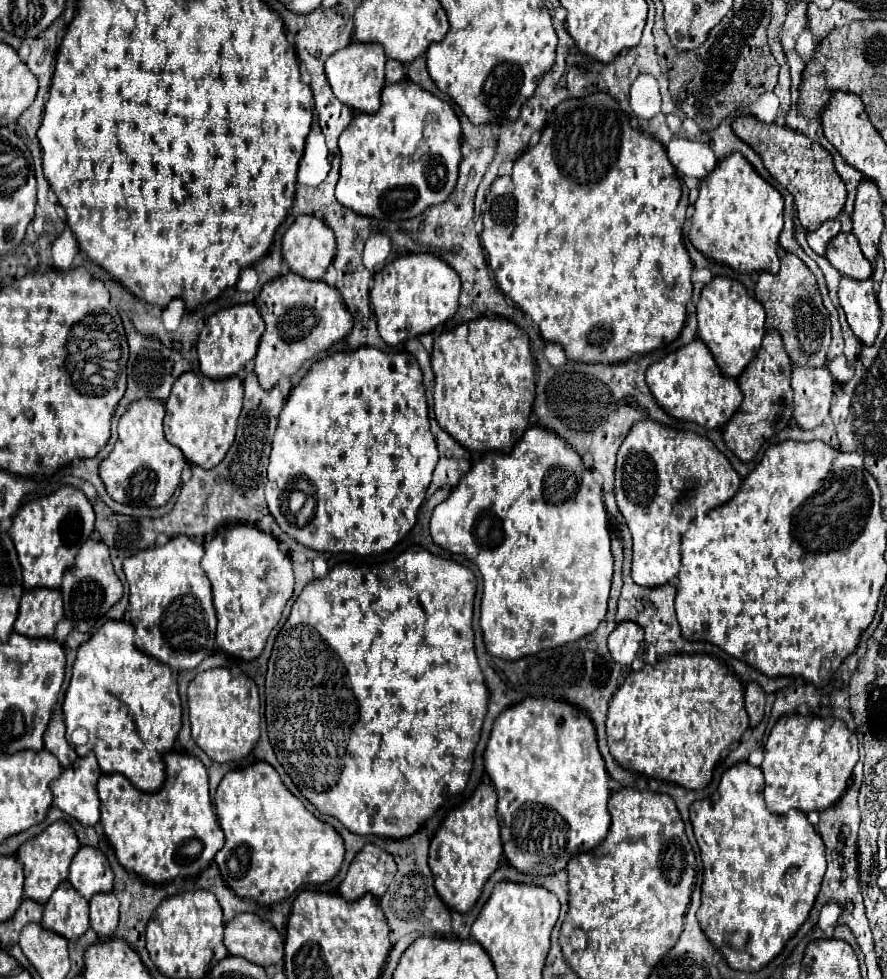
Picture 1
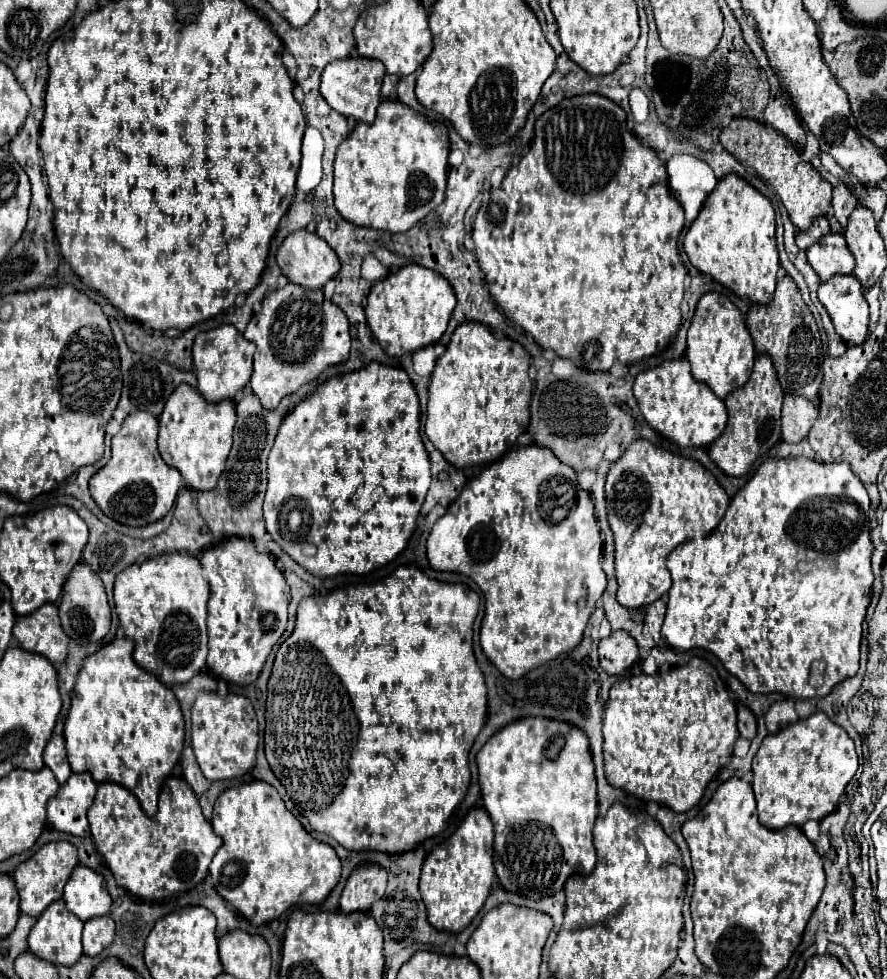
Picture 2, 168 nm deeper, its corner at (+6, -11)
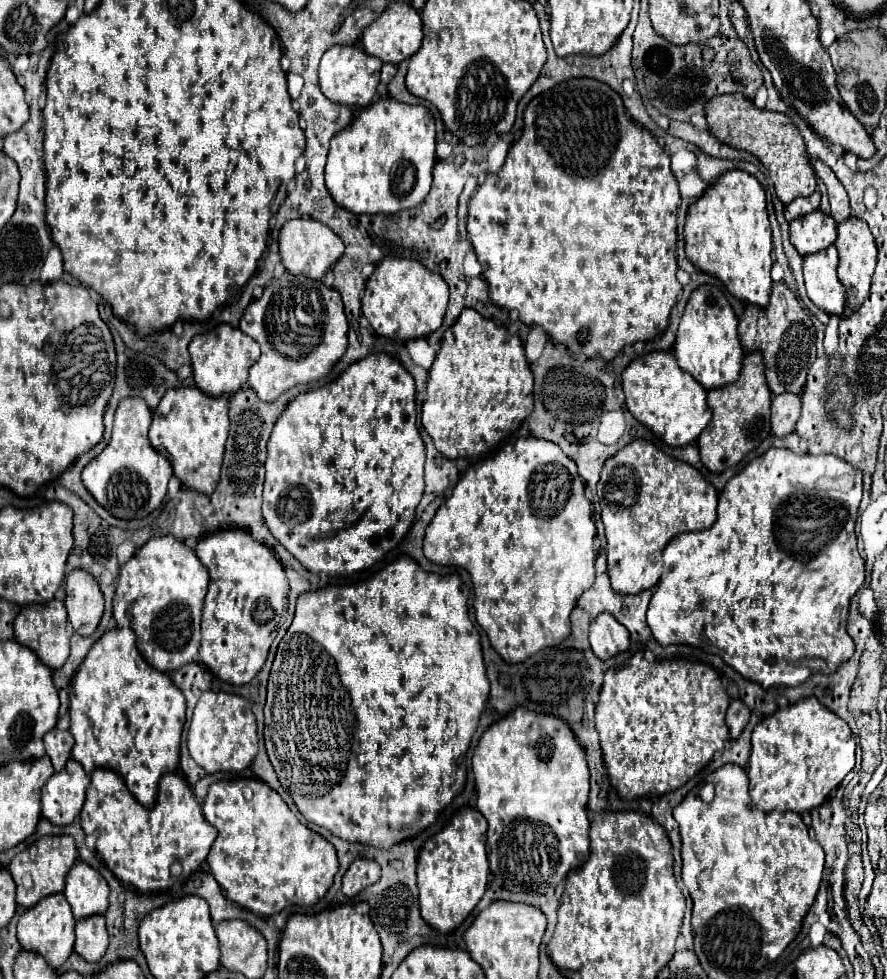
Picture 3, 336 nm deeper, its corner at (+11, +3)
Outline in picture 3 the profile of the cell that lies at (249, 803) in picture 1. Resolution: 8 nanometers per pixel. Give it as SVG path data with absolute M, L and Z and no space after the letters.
M257 778L219 780L209 786L209 794L203 802L203 814L205 820L219 830L207 856L211 874L227 892L229 900L251 910L253 914L273 916L281 912L285 906L311 906L319 898L323 898L329 886L333 884L333 876L339 870L337 852L333 844L309 830L307 826L303 826L289 810L285 800L267 782Z

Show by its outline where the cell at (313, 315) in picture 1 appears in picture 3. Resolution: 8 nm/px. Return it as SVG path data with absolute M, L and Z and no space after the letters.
M291 272L265 286L261 298L245 308L239 328L261 346L259 360L249 368L249 386L263 402L277 400L295 384L323 378L347 348L347 318L341 296L319 280Z

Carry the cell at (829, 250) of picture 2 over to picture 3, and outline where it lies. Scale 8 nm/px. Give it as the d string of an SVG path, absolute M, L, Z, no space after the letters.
M821 210L811 212L809 216L801 216L795 222L791 222L789 232L791 232L791 244L797 248L801 256L829 248L837 240L835 220L823 214Z

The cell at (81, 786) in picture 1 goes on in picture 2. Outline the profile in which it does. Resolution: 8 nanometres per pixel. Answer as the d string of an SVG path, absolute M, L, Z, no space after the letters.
M88 772L72 774L66 784L60 786L58 794L48 800L48 822L66 834L80 838L90 836L88 810L94 804L96 782Z

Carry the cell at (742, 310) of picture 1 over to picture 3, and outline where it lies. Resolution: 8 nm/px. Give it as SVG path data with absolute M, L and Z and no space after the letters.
M703 284L693 290L683 318L679 322L679 332L673 348L679 366L697 378L707 390L721 388L737 380L743 366L743 346L737 334L737 316L727 302L721 288L713 284Z

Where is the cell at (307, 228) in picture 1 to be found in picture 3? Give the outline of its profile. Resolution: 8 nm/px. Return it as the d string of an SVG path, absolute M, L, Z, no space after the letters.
M297 218L283 224L279 232L279 254L285 268L293 274L303 274L313 280L321 280L327 270L343 256L343 242L331 232L329 226L313 218Z

